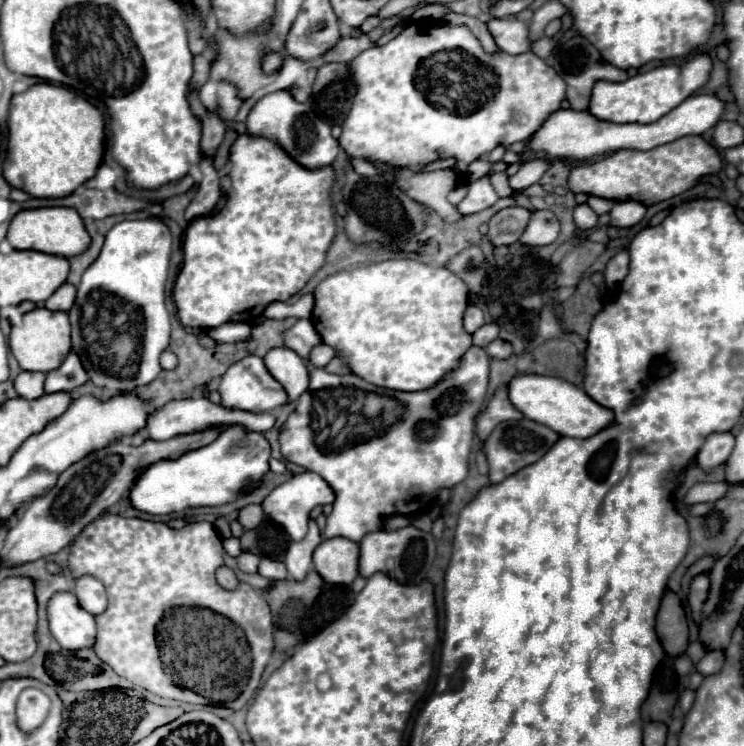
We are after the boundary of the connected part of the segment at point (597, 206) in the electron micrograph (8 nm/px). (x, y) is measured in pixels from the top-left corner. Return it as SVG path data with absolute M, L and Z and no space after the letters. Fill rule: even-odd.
M591 196L591 198L587 200L587 204L589 204L597 214L605 214L605 212L611 210L613 200L603 200L603 198L595 198L595 196Z

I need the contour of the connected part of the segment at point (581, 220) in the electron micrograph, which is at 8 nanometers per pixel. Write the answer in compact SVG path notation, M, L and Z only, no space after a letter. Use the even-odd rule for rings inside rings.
M581 204L575 208L575 224L579 230L591 230L595 228L597 224L597 214L587 206L587 204Z

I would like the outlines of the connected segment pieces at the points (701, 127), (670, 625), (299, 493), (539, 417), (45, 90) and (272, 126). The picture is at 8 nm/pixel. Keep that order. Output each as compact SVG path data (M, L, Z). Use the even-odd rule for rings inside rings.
M695 94L689 96L683 104L673 108L667 116L651 124L611 124L591 116L591 112L575 110L557 110L547 118L547 122L531 136L529 152L521 154L521 160L533 160L535 152L545 152L551 160L589 160L593 156L603 156L615 150L633 148L633 150L651 150L661 144L669 144L677 138L689 134L703 134L719 122L723 114L723 102L713 94Z
M665 592L657 614L657 636L669 656L679 656L687 648L687 614L679 596Z
M303 472L303 474L293 475L293 478L281 486L277 486L269 498L265 498L263 508L269 518L275 518L293 540L301 540L307 534L307 522L309 522L309 512L317 504L331 504L335 500L335 494L331 492L331 486L315 472Z
M517 374L509 382L509 400L517 410L525 414L525 418L535 420L543 426L549 426L551 430L559 432L561 436L569 438L591 438L595 432L601 432L603 428L611 426L615 422L615 416L609 408L603 408L587 392L571 382L565 382L561 378L551 376L537 376L537 374Z
M41 82L15 94L9 106L7 130L3 176L11 188L19 188L33 198L51 198L51 192L55 192L55 198L69 196L95 176L103 158L103 114L65 86Z
M287 90L267 94L255 104L247 118L247 134L277 142L297 164L309 170L329 166L339 152L339 142L331 136L331 126L319 120L307 104L299 104Z

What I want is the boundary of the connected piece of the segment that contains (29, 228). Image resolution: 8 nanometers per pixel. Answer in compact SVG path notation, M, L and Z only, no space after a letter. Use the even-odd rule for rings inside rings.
M75 208L23 210L11 220L7 240L15 250L39 250L39 252L55 254L55 256L63 256L63 258L79 256L91 244L91 236L85 230L85 224L83 224L81 216L75 212Z

